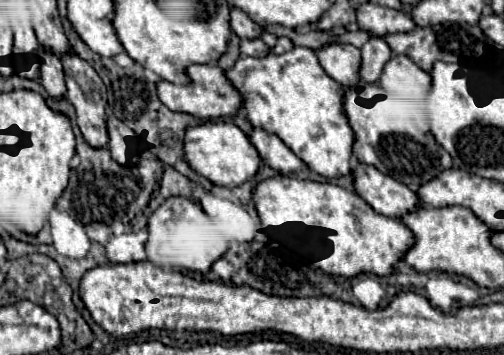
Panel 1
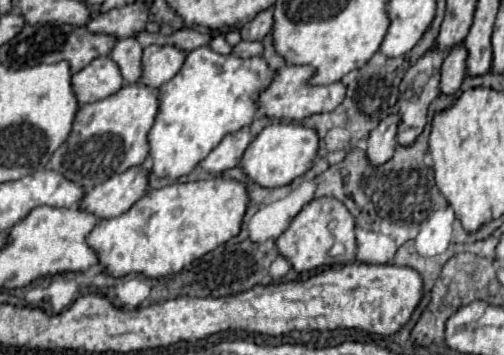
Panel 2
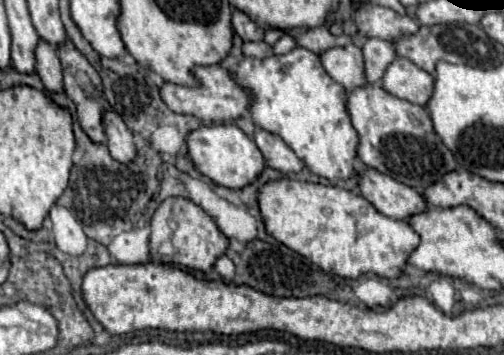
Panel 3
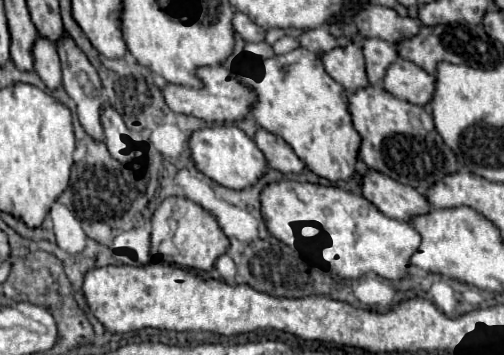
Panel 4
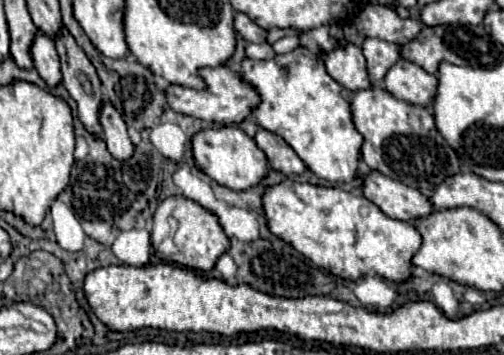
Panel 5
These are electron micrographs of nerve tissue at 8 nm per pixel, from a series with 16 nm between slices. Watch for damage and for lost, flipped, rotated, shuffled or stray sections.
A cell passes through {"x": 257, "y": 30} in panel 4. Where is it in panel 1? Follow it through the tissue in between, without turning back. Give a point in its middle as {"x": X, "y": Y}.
{"x": 242, "y": 26}

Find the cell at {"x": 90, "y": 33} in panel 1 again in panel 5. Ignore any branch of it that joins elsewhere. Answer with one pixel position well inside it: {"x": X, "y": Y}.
{"x": 101, "y": 11}

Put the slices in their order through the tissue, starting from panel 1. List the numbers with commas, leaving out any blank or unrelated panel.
1, 2, 3, 4, 5

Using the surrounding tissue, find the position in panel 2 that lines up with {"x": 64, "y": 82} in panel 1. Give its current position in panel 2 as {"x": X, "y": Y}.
{"x": 439, "y": 82}

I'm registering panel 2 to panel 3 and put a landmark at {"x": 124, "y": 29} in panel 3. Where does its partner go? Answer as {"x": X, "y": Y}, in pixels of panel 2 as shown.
{"x": 379, "y": 29}

